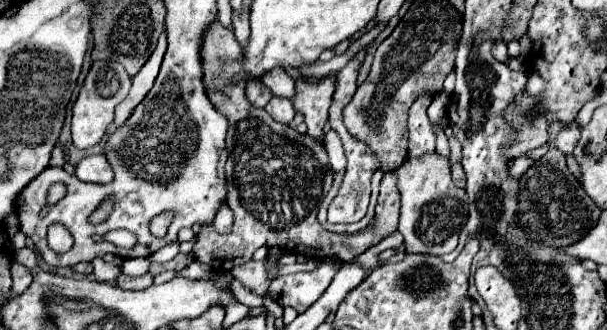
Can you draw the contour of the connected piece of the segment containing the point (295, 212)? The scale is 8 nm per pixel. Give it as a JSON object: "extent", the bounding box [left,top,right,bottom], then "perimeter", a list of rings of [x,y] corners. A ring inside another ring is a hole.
{"extent":[191,19,399,271],"perimeter":[[[217,19],[205,29],[201,43],[201,63],[203,63],[203,85],[213,107],[229,119],[227,133],[227,205],[235,213],[233,231],[229,235],[215,233],[213,225],[201,227],[195,239],[191,257],[199,263],[209,265],[213,271],[231,271],[245,261],[251,261],[259,247],[283,247],[291,253],[301,253],[313,259],[341,257],[351,261],[369,247],[377,245],[385,235],[397,229],[399,219],[399,191],[397,179],[385,173],[381,181],[381,195],[377,203],[375,227],[353,235],[329,233],[317,223],[319,203],[325,199],[325,175],[329,171],[327,151],[309,135],[299,135],[289,125],[273,121],[265,109],[253,107],[245,97],[245,83],[235,87],[221,85],[221,65],[241,57],[241,45],[235,39],[233,27],[223,27]]]}

